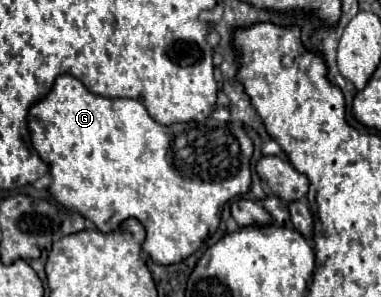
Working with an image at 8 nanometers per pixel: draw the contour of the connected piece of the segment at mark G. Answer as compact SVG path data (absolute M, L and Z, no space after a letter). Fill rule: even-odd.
M61 75L61 77L57 77L55 85L47 93L47 97L43 97L39 103L35 103L35 107L31 107L31 111L29 111L29 131L31 131L31 141L33 141L35 151L41 155L43 161L47 161L51 165L51 175L53 175L53 183L49 187L51 195L61 205L79 211L87 221L91 221L103 233L117 231L121 227L121 223L125 223L127 219L137 219L145 227L145 231L147 231L147 237L145 237L145 243L143 243L143 251L155 263L159 263L159 265L179 263L179 261L187 259L189 255L193 255L199 247L203 247L205 241L207 241L207 237L217 231L223 207L231 199L245 195L249 191L249 187L251 187L253 141L251 141L251 137L245 133L245 129L239 123L221 123L221 121L209 117L203 123L161 125L155 119L151 119L151 115L147 113L147 109L143 107L143 103L139 103L137 99L109 99L109 97L95 95L79 79L75 79L73 75Z

